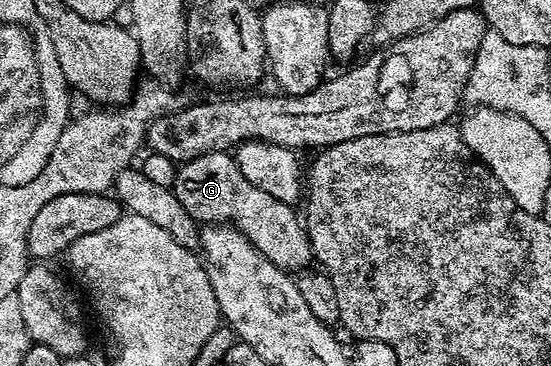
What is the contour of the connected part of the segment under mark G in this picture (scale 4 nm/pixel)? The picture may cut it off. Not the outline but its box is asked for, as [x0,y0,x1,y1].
[172,151,314,274]

